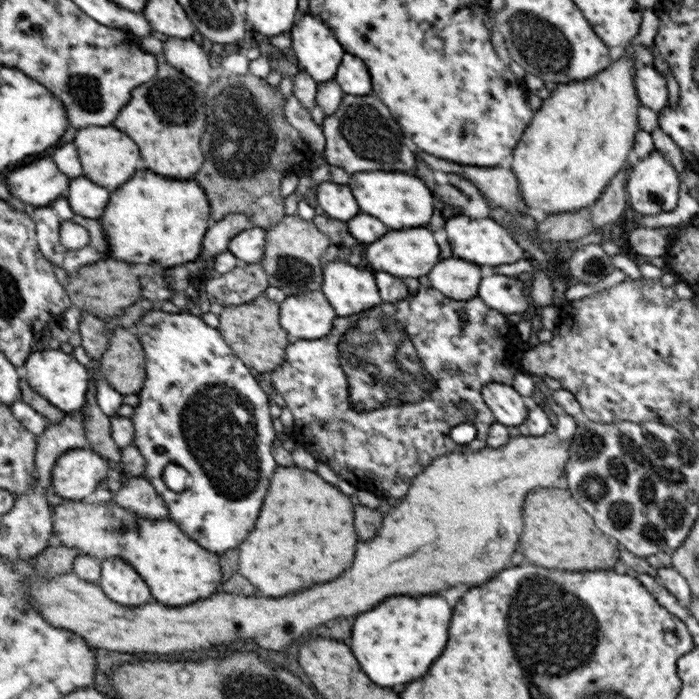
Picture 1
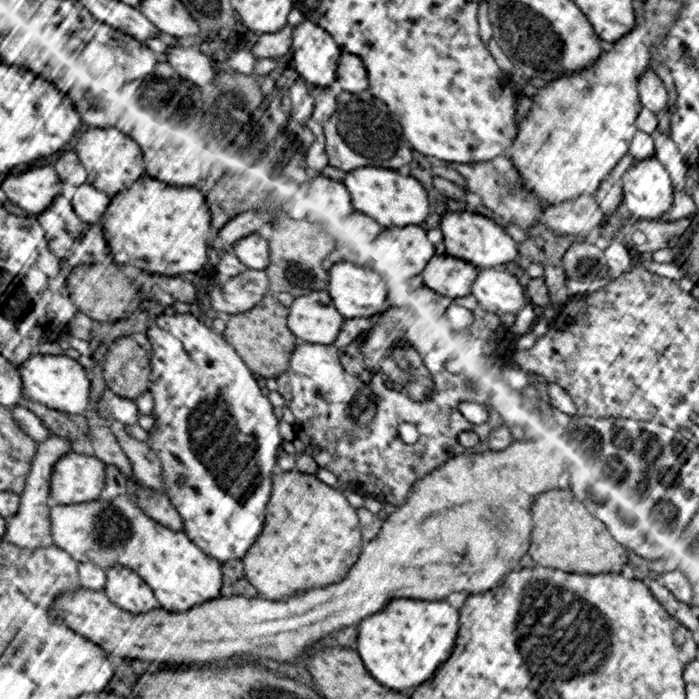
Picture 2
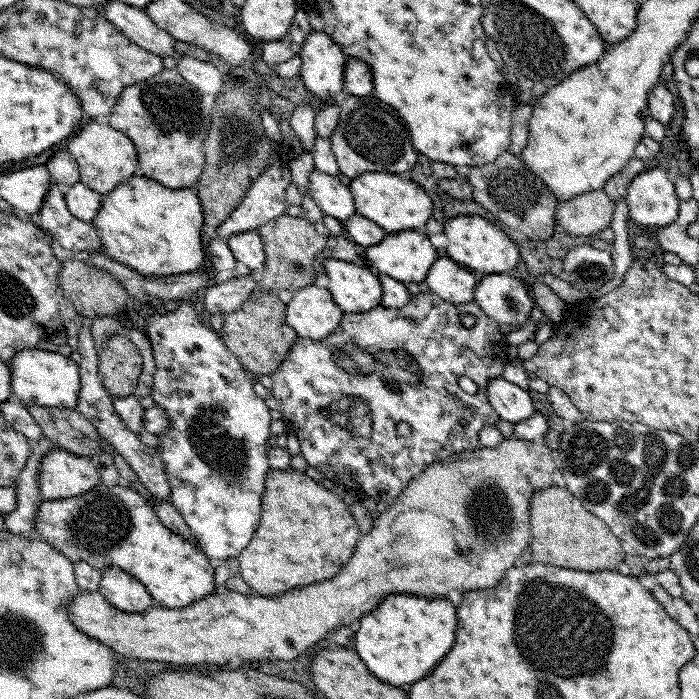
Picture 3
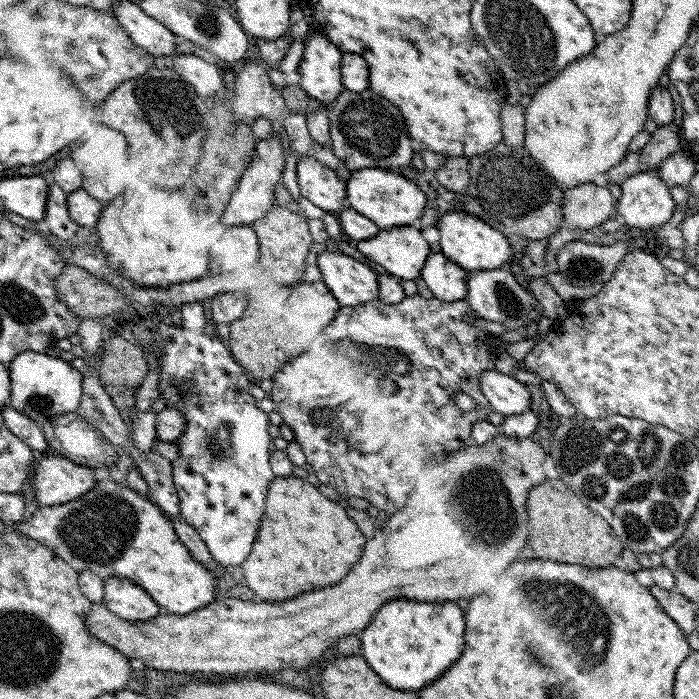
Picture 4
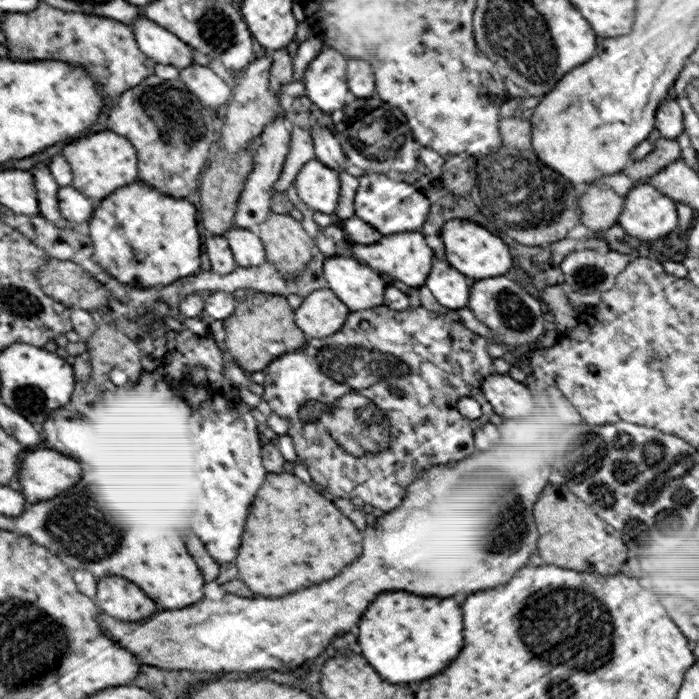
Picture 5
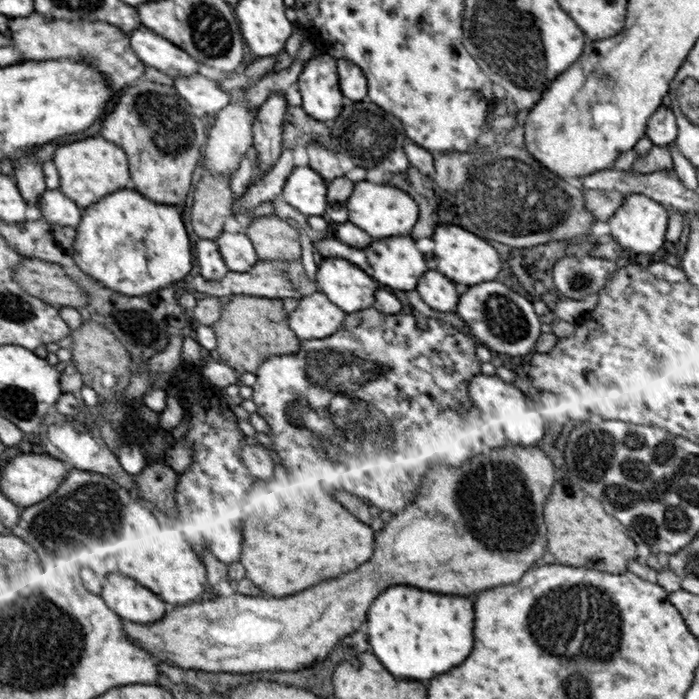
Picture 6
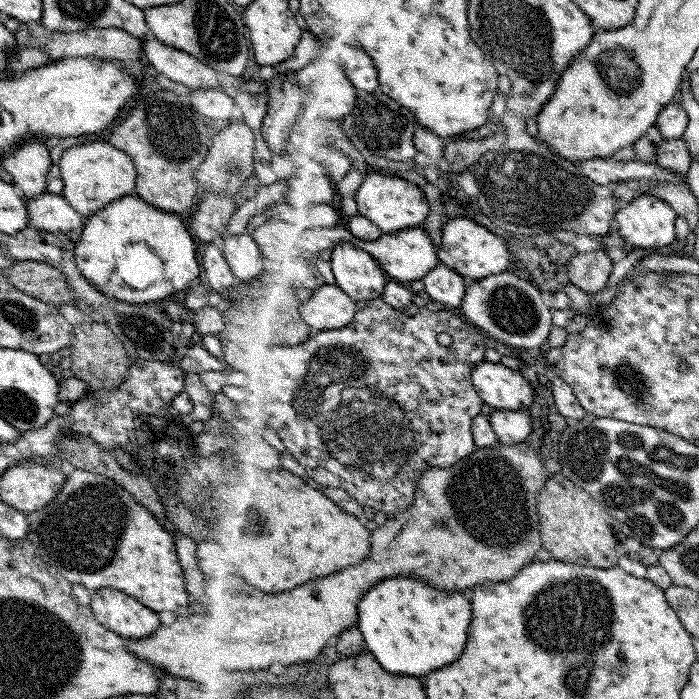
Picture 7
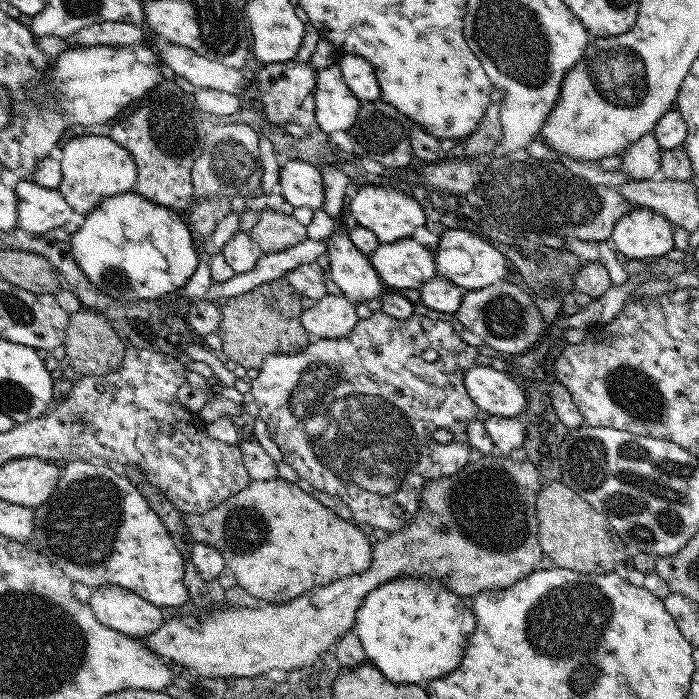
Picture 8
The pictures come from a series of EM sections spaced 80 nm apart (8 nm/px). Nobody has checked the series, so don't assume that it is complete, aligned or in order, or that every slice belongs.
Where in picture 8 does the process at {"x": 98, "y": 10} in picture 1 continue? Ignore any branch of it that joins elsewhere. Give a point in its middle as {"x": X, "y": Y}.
{"x": 182, "y": 62}

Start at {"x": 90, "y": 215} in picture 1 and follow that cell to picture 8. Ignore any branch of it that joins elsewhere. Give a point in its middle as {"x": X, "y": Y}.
{"x": 41, "y": 210}

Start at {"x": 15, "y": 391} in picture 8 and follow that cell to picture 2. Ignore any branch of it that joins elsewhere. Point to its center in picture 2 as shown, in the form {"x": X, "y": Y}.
{"x": 61, "y": 384}

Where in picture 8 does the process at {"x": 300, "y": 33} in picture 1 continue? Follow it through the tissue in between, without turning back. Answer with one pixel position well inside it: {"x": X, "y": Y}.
{"x": 337, "y": 107}

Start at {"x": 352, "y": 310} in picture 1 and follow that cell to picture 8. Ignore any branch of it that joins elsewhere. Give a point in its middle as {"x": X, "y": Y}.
{"x": 353, "y": 272}

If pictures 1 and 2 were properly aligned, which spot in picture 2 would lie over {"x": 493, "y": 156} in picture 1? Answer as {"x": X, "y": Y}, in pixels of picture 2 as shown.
{"x": 489, "y": 152}

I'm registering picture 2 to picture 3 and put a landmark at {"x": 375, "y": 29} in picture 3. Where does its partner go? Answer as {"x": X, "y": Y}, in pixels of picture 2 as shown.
{"x": 371, "y": 25}

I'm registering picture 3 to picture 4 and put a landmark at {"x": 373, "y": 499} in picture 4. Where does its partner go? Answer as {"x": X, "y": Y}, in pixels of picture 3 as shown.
{"x": 368, "y": 494}

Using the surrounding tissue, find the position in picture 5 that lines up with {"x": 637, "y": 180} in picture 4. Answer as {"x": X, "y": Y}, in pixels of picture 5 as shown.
{"x": 642, "y": 185}

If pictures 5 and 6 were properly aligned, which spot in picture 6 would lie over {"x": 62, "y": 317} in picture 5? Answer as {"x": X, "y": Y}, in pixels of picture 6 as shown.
{"x": 54, "y": 320}

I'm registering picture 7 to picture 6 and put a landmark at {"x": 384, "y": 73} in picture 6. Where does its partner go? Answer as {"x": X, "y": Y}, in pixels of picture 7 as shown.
{"x": 394, "y": 63}

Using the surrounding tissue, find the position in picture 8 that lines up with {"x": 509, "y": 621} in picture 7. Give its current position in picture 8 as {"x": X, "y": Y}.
{"x": 507, "y": 628}

